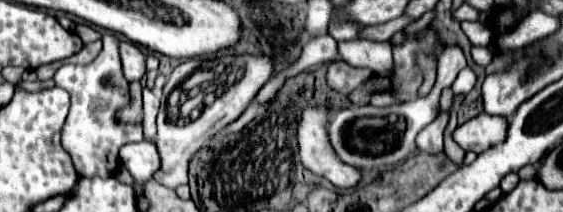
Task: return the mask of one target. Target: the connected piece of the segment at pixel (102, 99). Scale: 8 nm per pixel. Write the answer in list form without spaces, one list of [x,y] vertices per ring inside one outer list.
[[[114,34],[102,36],[102,52],[98,58],[88,66],[62,66],[54,82],[56,86],[64,88],[72,96],[72,106],[68,112],[68,118],[62,126],[62,144],[64,150],[70,154],[72,164],[78,172],[78,176],[100,176],[108,178],[118,168],[118,150],[126,142],[140,142],[142,140],[142,126],[134,124],[118,124],[114,120],[116,110],[120,110],[124,104],[128,104],[128,82],[122,76],[122,64],[120,64],[120,38]]]

